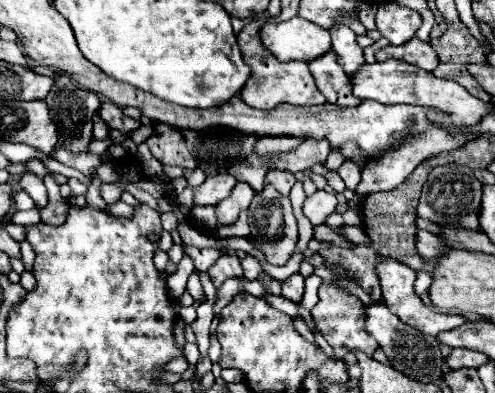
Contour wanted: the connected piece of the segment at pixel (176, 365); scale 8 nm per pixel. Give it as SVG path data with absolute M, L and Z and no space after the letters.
M184 355L172 359L165 367L165 372L181 375L188 368L188 361Z

